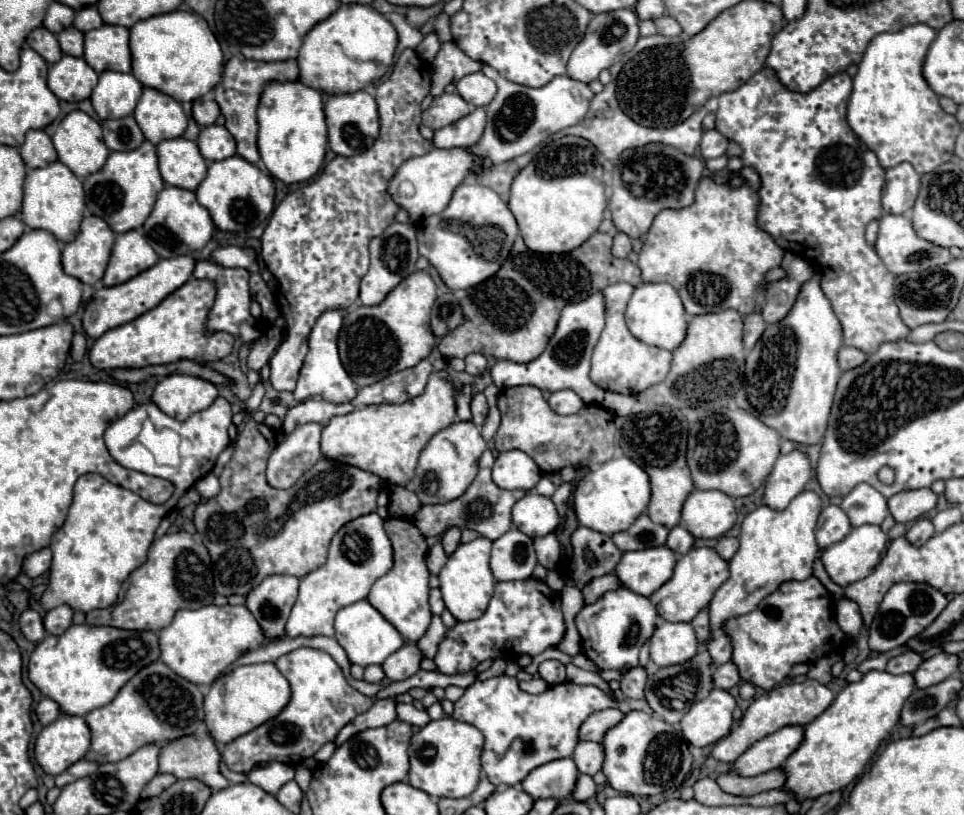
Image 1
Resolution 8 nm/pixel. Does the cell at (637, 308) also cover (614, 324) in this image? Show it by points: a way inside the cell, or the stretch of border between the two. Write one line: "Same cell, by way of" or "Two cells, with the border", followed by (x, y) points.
Two cells, with the border (635, 287), (635, 291), (624, 313), (624, 319), (629, 332), (637, 340), (641, 340), (641, 342), (649, 344), (649, 346), (664, 348), (672, 353)

